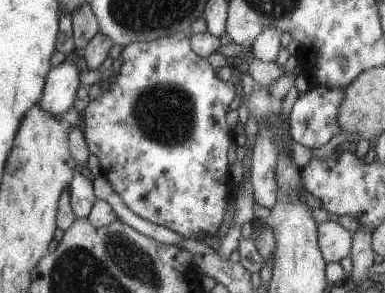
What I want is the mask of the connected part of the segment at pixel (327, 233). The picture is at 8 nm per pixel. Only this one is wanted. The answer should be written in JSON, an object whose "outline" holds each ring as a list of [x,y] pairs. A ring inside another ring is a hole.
{"outline":[[[335,221],[319,223],[319,251],[326,263],[339,262],[349,256],[353,233]]]}

